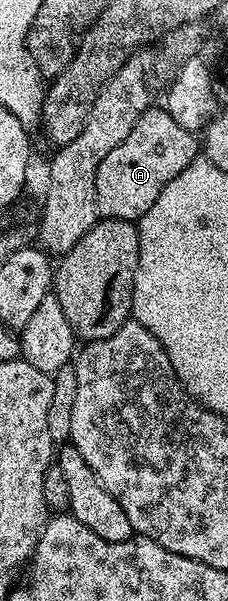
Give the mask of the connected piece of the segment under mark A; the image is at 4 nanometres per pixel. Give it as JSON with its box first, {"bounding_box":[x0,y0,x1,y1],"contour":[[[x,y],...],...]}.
{"bounding_box":[96,106,200,220],"contour":[[[151,106],[132,126],[128,138],[112,150],[108,158],[100,162],[96,170],[96,206],[99,217],[107,220],[142,219],[152,202],[160,198],[160,190],[172,182],[193,160],[199,159],[200,140],[195,133],[188,131],[172,118],[172,114],[162,106]]]}

